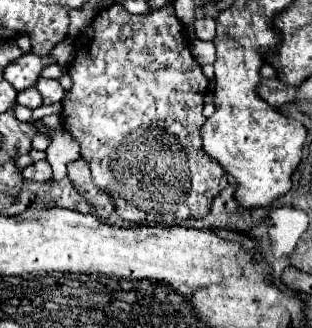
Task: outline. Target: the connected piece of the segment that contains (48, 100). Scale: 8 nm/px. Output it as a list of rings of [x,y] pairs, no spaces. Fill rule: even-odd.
[[[41,79],[41,81],[37,83],[37,89],[39,89],[39,93],[43,95],[43,105],[57,103],[57,101],[61,101],[63,95],[65,95],[63,87],[61,87],[59,81],[55,81],[55,79]]]

